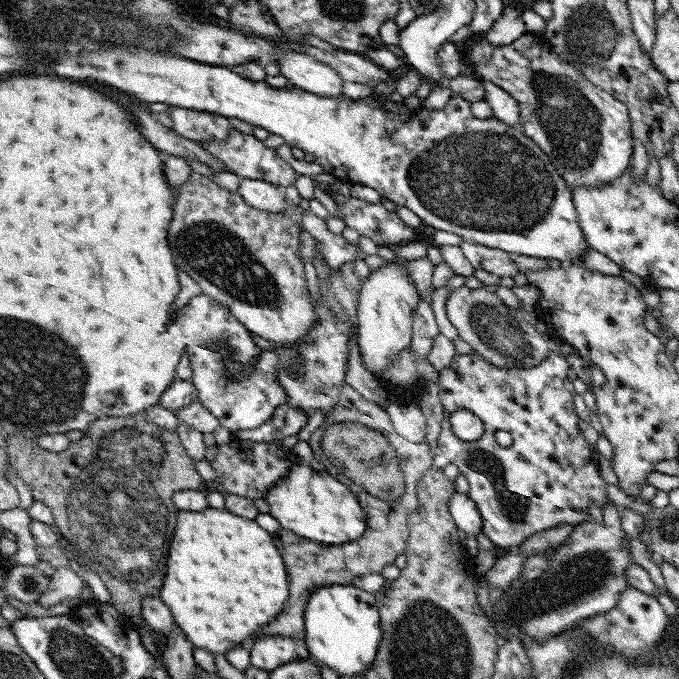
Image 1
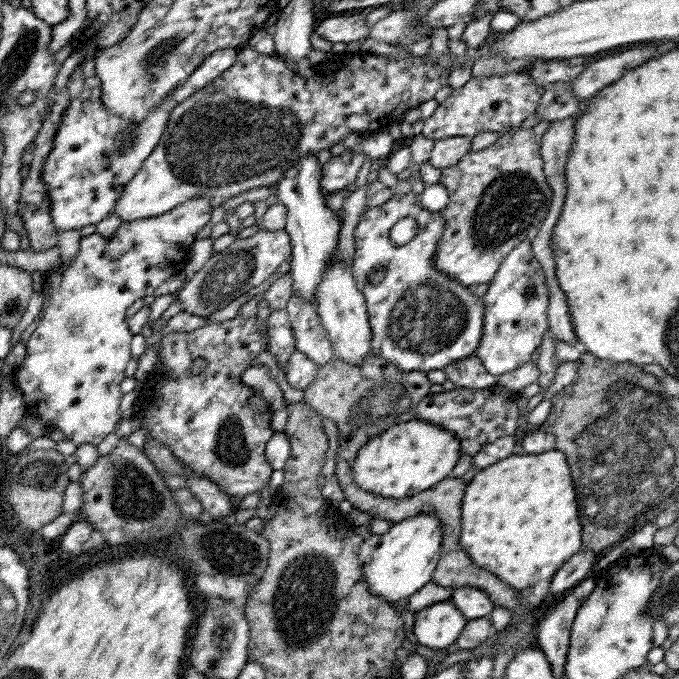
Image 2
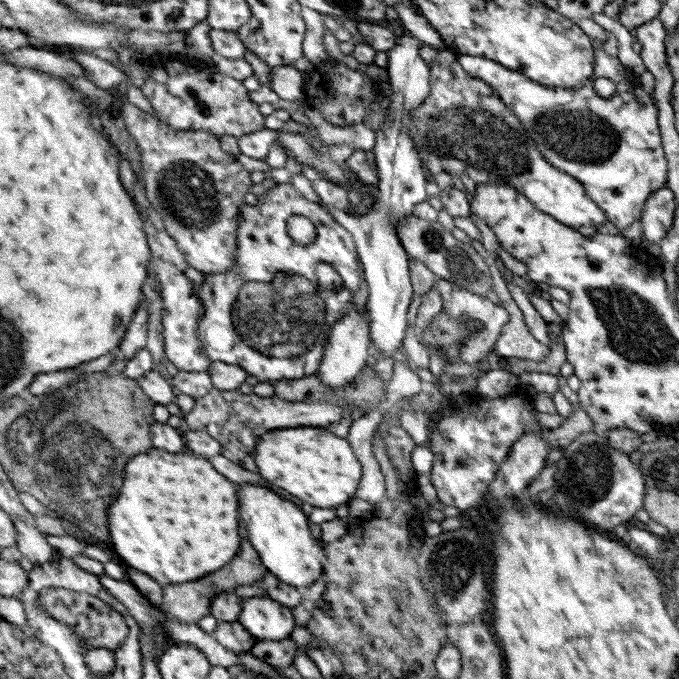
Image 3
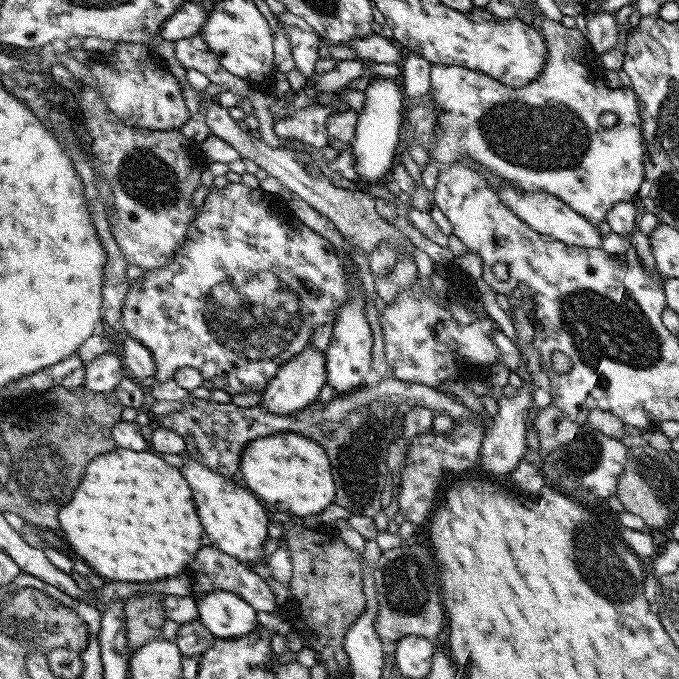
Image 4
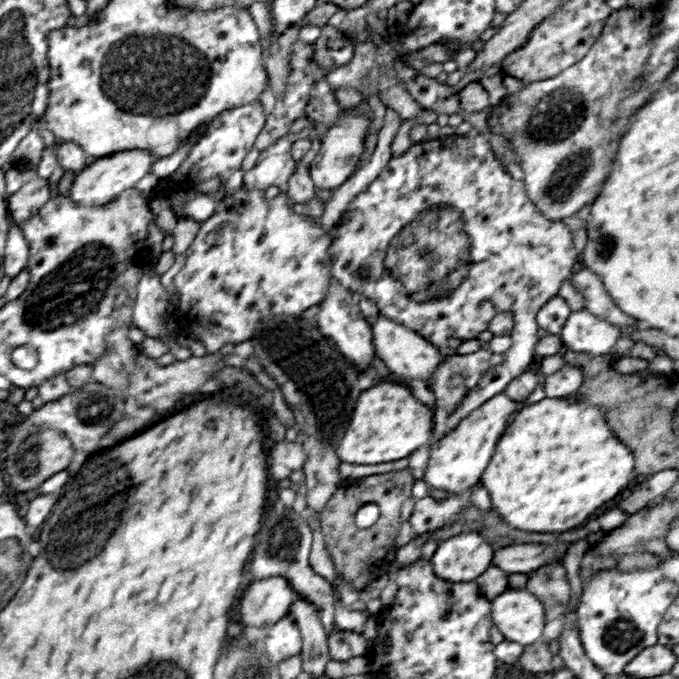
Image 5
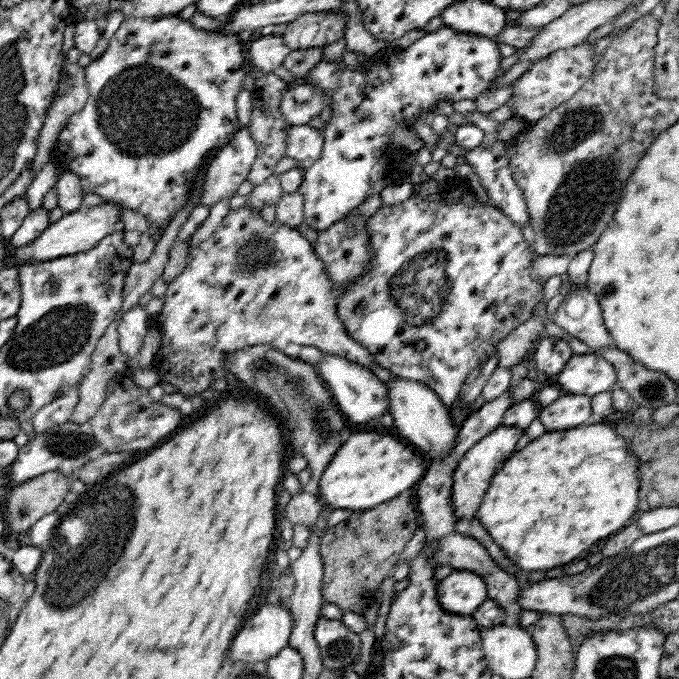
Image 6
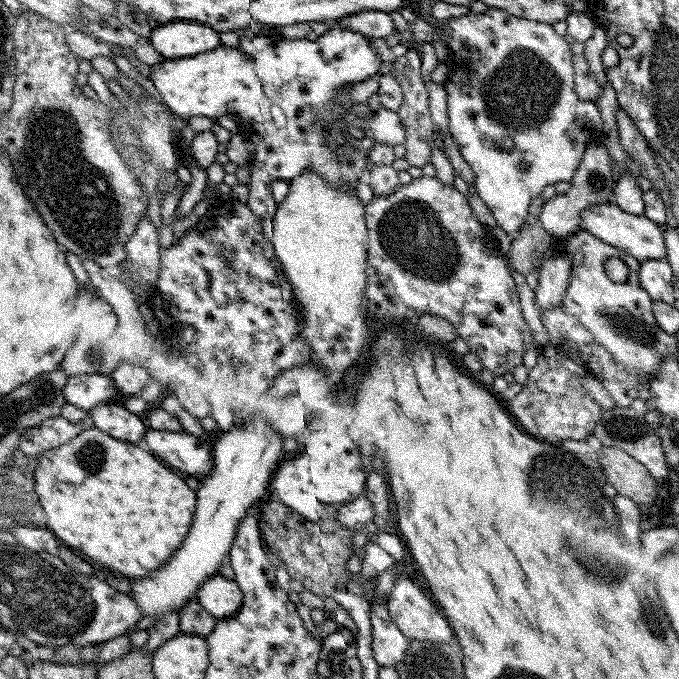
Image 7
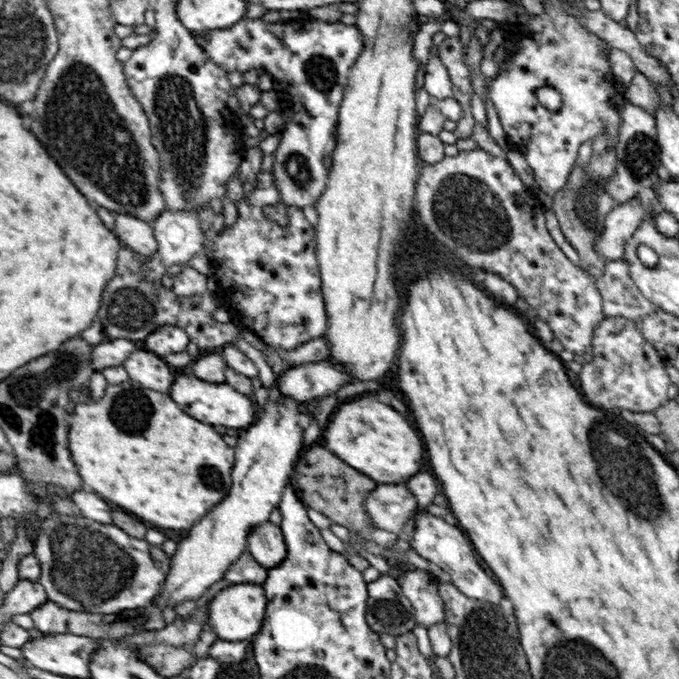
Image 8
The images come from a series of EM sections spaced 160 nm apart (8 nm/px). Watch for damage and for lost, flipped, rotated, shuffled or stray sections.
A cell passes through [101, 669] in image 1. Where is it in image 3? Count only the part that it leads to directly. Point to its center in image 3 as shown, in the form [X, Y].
[9, 579]

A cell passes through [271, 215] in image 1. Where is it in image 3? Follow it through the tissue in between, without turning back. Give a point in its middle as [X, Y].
[198, 189]

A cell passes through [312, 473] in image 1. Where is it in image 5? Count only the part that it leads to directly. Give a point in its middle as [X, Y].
[387, 424]

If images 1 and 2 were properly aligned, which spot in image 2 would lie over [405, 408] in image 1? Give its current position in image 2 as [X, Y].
[311, 362]

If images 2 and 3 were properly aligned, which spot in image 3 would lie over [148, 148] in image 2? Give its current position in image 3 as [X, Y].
[554, 148]

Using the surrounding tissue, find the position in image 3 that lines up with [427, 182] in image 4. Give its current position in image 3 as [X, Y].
[456, 175]

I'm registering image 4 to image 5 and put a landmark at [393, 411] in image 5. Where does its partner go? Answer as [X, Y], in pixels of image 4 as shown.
[288, 460]

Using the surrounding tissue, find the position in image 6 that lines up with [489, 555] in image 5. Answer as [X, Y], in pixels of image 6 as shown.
[483, 595]

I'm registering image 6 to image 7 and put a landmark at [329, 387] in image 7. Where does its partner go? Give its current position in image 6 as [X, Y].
[340, 400]

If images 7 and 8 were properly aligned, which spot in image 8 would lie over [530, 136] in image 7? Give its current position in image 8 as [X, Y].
[577, 108]

